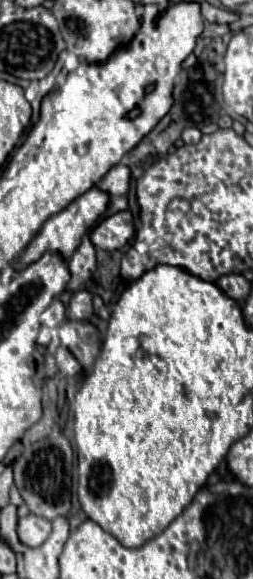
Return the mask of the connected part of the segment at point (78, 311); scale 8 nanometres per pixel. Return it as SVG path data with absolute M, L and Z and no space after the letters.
M86 290L73 293L67 306L68 317L74 320L87 320L93 313L92 299L93 295Z

